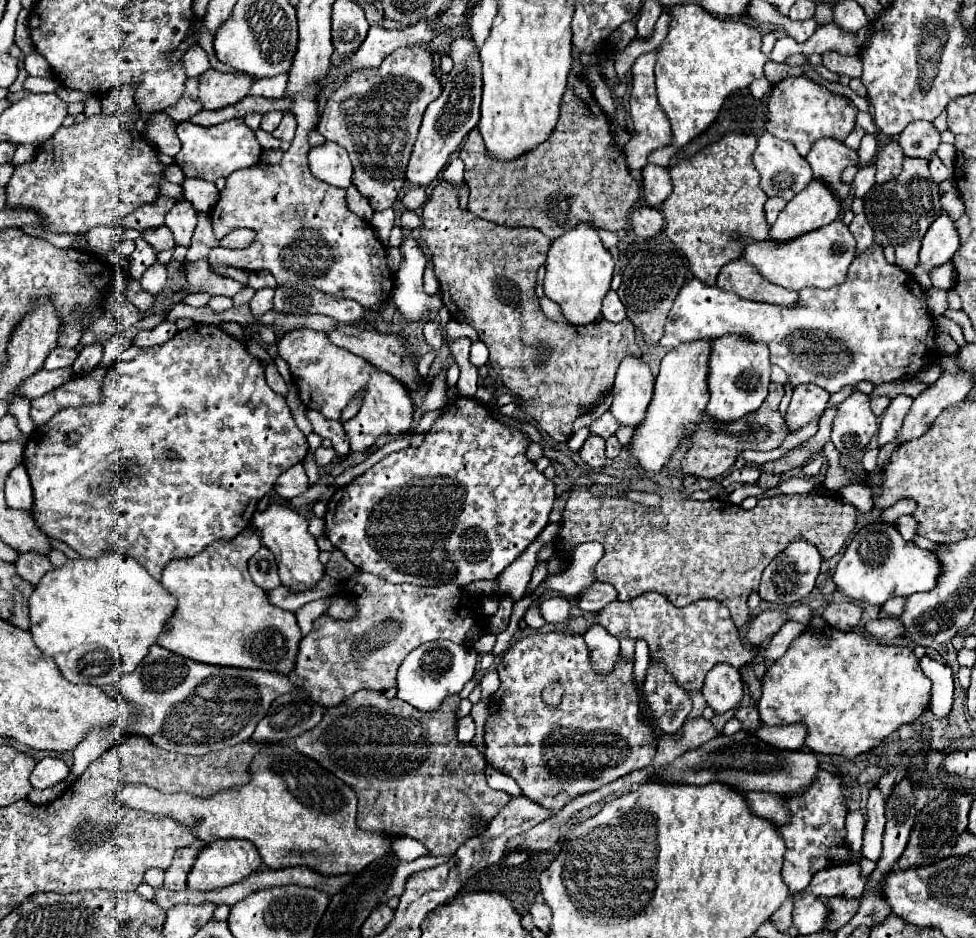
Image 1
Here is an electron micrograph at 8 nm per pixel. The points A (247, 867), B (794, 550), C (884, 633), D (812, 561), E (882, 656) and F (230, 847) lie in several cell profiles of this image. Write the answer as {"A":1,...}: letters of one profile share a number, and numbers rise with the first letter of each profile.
{"A":1,"B":2,"C":3,"D":2,"E":4,"F":1}

